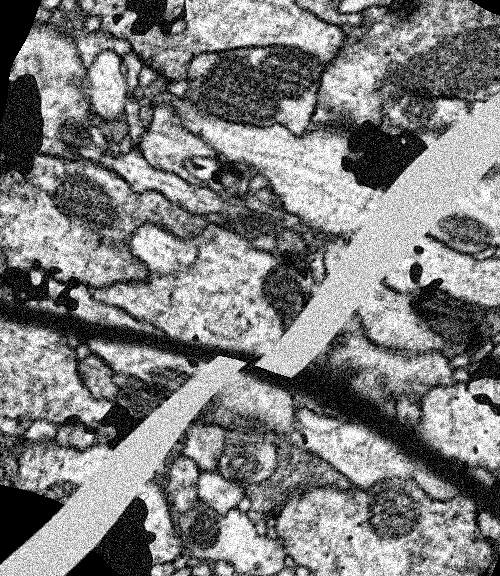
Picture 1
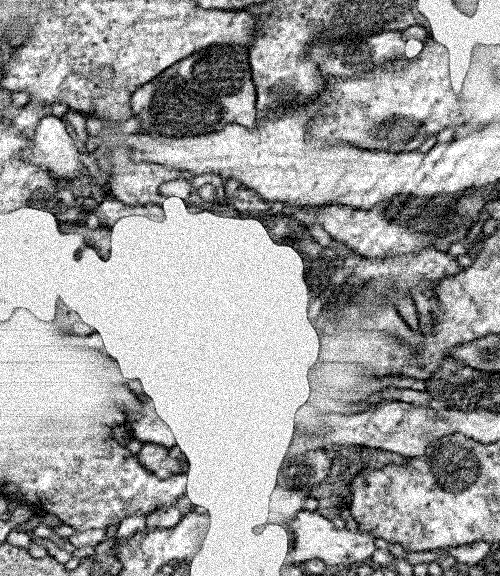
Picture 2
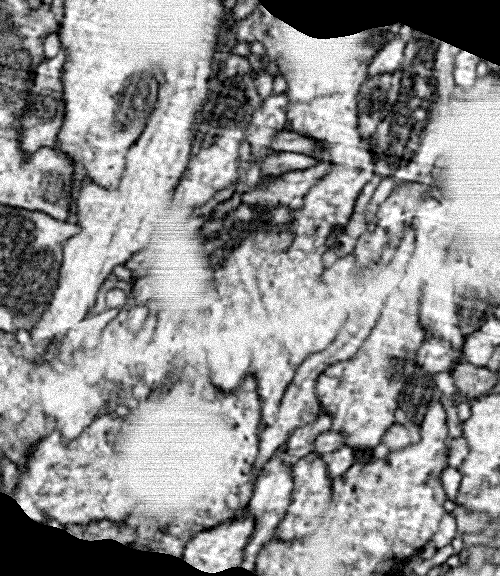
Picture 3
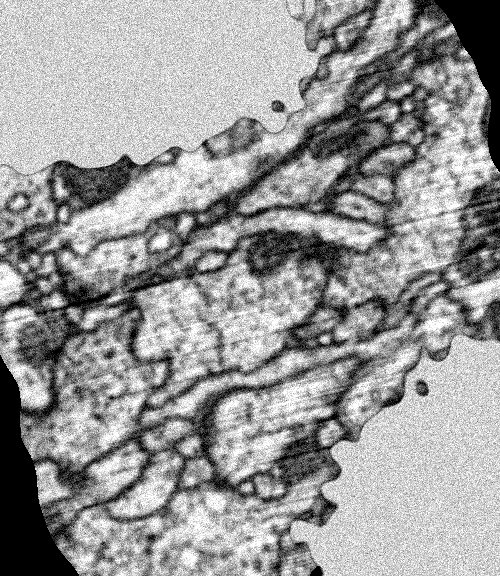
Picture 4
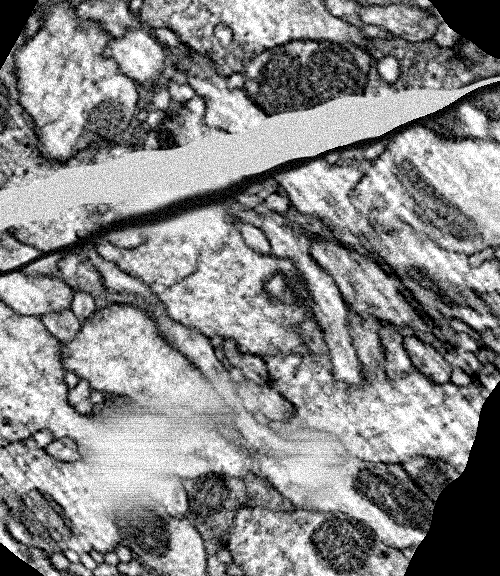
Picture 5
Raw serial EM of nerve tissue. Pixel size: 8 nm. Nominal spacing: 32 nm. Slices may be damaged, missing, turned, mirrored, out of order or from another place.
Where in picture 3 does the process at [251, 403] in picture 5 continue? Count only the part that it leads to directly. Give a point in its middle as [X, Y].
[371, 245]

